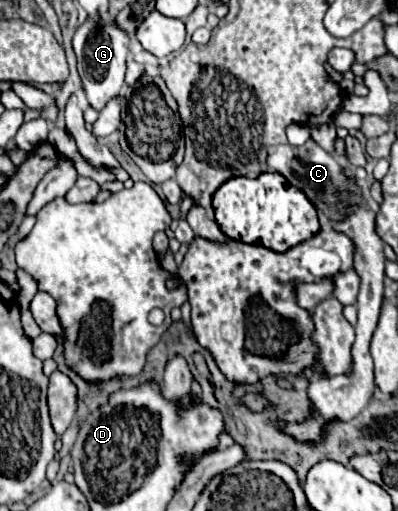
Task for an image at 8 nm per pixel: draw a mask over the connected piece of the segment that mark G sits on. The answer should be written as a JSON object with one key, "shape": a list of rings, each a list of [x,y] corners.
{"shape":[[[84,23],[78,27],[76,35],[74,35],[74,51],[78,57],[78,73],[84,85],[84,95],[88,99],[88,103],[100,111],[110,99],[116,99],[122,91],[124,85],[124,71],[126,71],[126,43],[128,43],[128,35],[124,31],[120,31],[114,23],[104,25],[98,23],[96,27],[92,23]]]}

